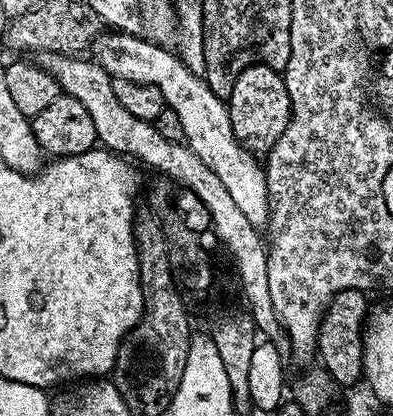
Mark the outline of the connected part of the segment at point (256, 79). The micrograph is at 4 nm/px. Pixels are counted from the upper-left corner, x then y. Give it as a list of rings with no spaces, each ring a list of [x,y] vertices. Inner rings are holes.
[[[255,64],[242,70],[234,82],[234,90],[226,97],[226,103],[234,134],[241,145],[252,150],[271,148],[277,138],[285,133],[292,114],[290,94],[284,85],[283,75],[265,64]]]

